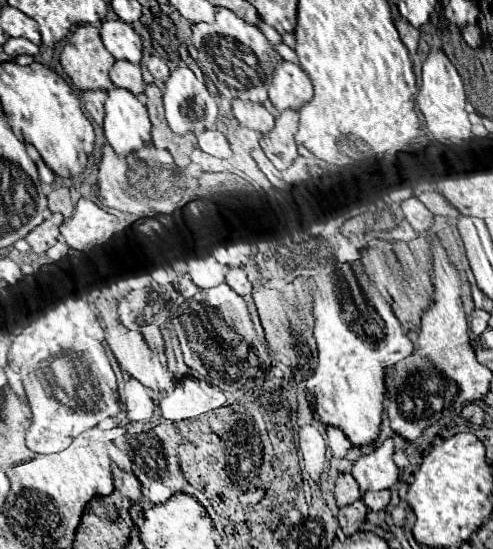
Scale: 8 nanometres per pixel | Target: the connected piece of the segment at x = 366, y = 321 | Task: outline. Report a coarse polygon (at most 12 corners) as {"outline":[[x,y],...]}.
{"outline":[[356,262],[364,304],[312,276],[314,418],[380,434],[384,370],[414,352]]}

